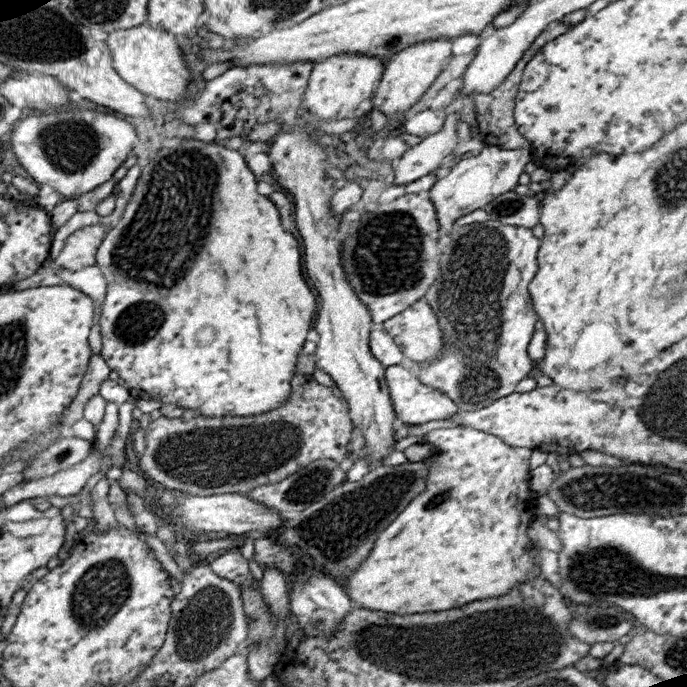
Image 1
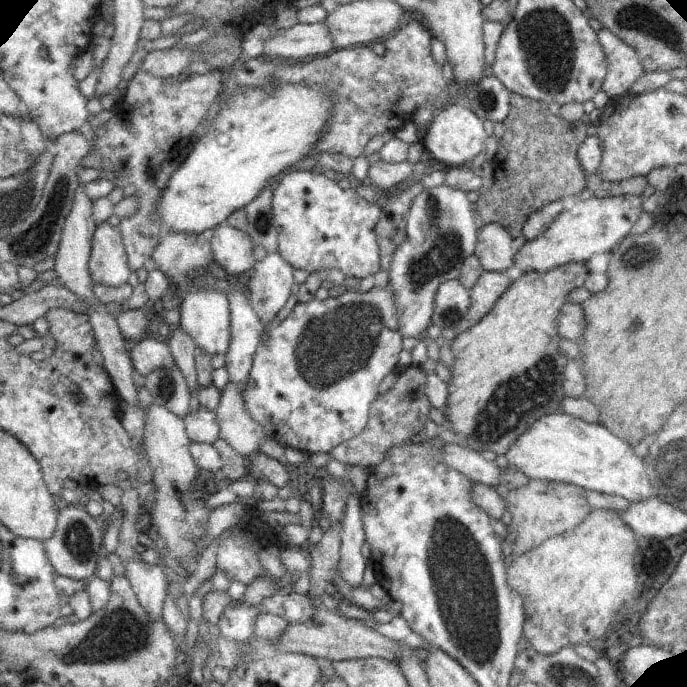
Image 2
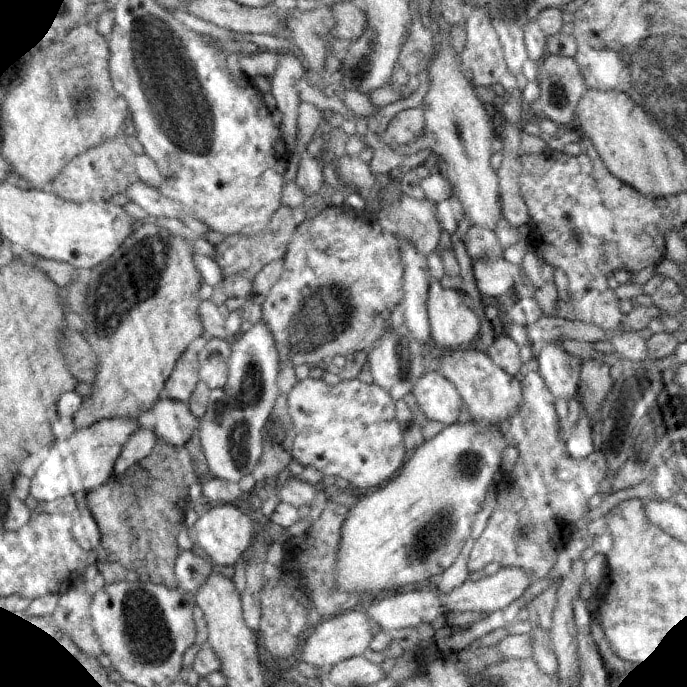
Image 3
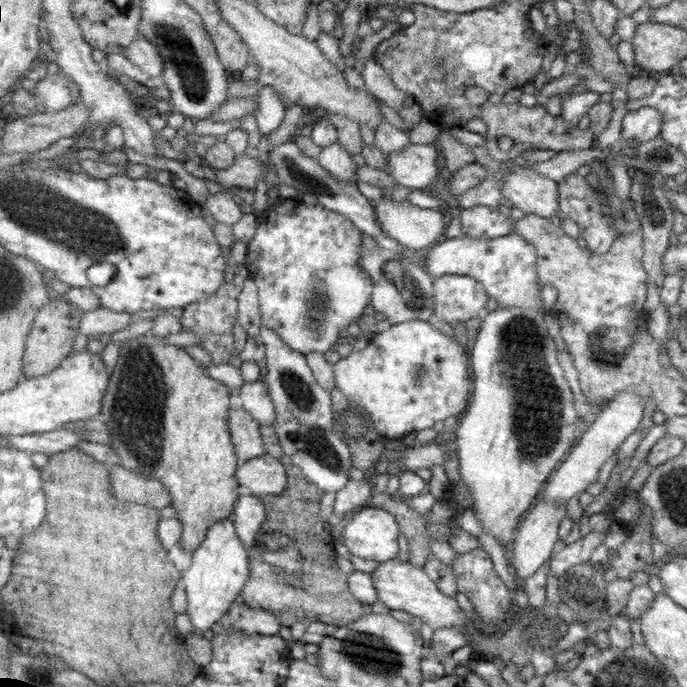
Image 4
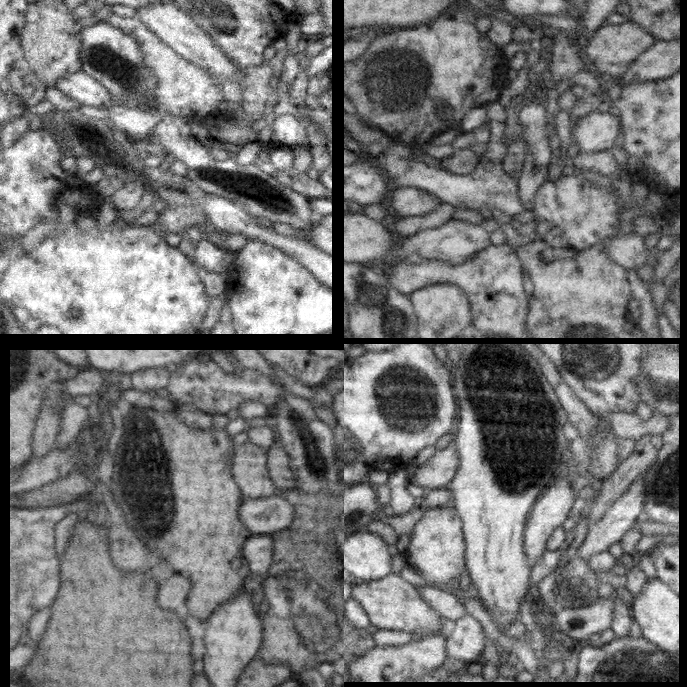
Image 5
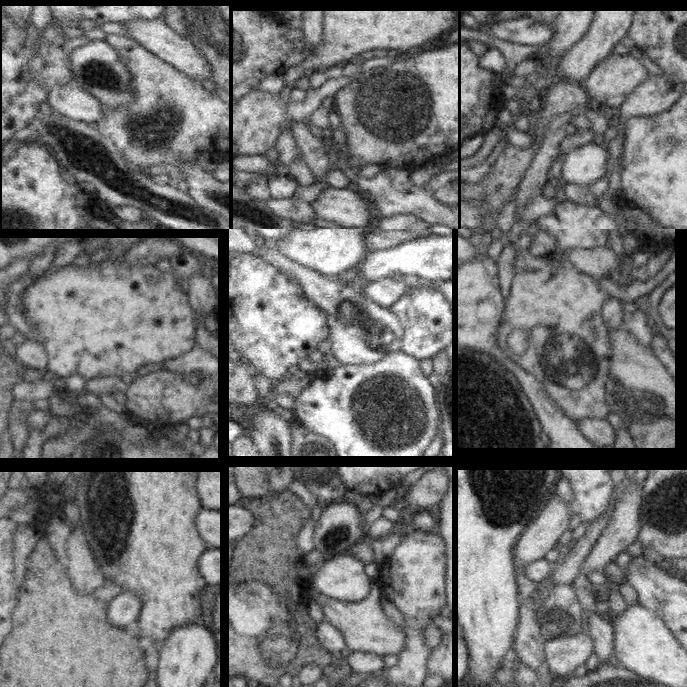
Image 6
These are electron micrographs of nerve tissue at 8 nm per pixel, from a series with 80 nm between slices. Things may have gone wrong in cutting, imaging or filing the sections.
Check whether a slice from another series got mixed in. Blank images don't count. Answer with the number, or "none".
1

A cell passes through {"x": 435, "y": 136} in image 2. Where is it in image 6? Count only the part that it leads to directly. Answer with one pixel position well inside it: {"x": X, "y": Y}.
{"x": 342, "y": 578}

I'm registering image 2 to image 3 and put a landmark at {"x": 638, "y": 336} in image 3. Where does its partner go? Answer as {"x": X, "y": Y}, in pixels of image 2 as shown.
{"x": 26, "y": 292}

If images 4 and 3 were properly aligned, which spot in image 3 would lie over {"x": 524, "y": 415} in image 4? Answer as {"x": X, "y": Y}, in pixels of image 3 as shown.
{"x": 416, "y": 530}

